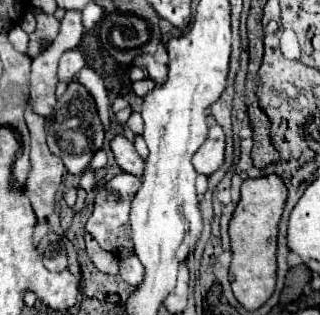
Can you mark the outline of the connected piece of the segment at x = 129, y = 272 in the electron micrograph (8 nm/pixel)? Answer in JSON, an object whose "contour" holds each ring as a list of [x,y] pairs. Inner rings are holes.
{"contour":[[[130,255],[126,259],[120,259],[120,277],[130,283],[130,285],[138,285],[144,279],[144,267],[140,263],[140,259],[136,255]]]}

